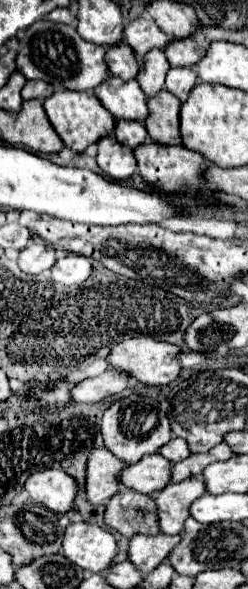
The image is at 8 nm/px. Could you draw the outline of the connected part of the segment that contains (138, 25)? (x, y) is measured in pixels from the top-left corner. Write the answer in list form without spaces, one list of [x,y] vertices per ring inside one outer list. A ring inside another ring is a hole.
[[[138,17],[138,19],[130,21],[128,25],[124,25],[124,41],[132,47],[136,59],[142,59],[142,55],[152,47],[164,49],[166,43],[170,41],[170,37],[160,31],[160,27],[154,23],[154,19]]]

